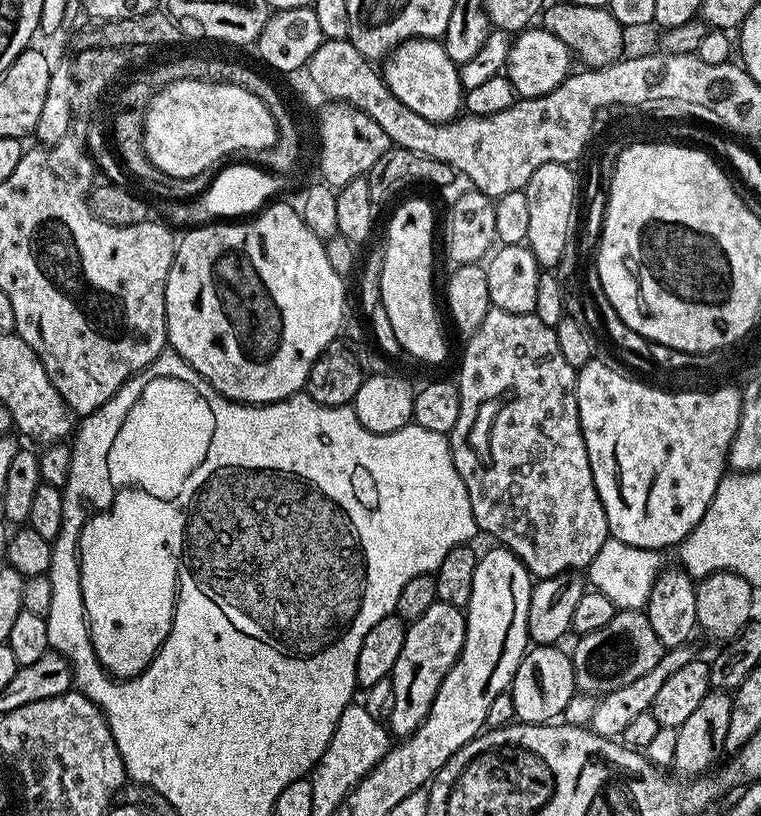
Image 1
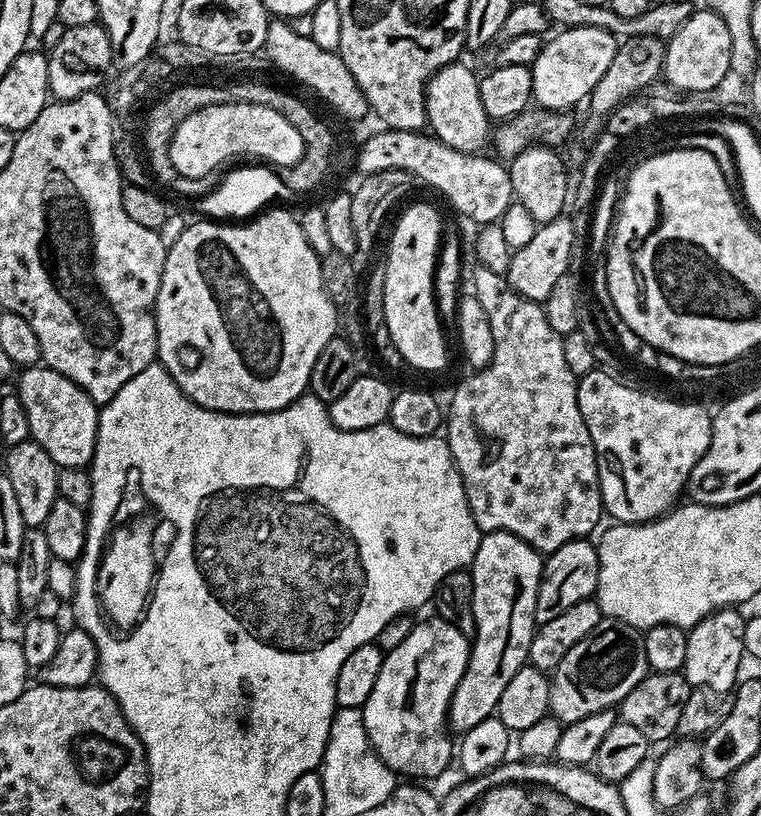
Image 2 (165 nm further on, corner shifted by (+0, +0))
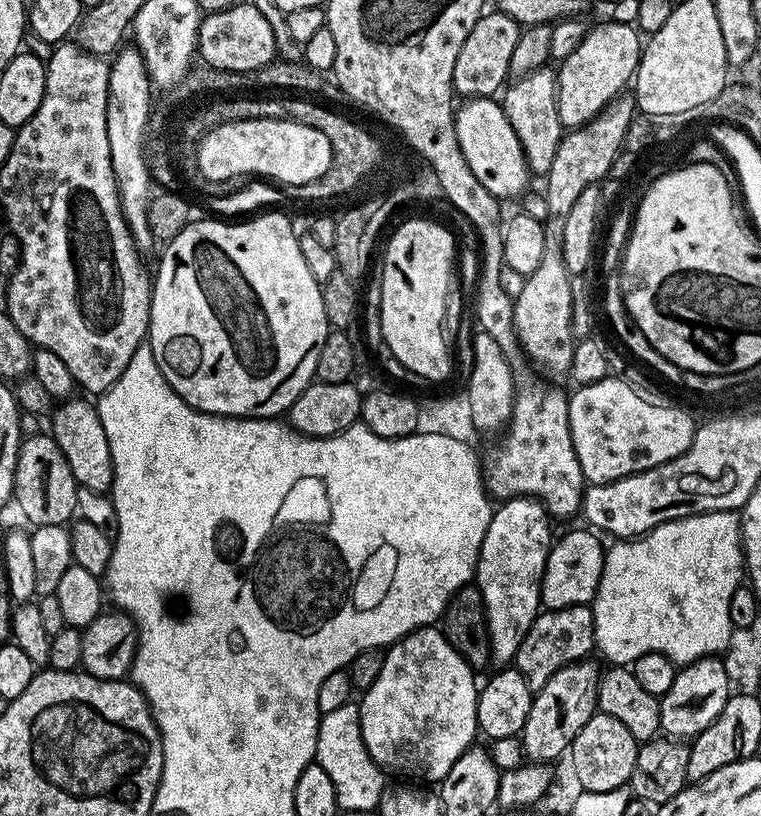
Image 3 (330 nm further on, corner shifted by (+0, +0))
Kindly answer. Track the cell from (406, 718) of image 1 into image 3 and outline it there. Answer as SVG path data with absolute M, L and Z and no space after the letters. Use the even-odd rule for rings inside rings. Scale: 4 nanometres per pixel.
M436 626L417 628L415 632L397 640L384 652L382 674L378 674L378 682L370 686L364 693L364 700L359 701L360 725L362 738L366 742L366 750L374 758L374 762L389 773L401 772L409 776L412 782L439 782L446 774L450 774L450 766L458 762L458 758L466 749L473 747L476 726L476 697L478 695L477 673L450 646L443 631Z

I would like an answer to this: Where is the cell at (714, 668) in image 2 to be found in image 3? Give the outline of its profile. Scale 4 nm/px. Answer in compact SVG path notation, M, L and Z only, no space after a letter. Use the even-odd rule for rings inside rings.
M703 656L693 664L681 667L674 678L674 686L659 697L660 732L668 738L695 738L714 722L714 718L718 718L718 714L722 714L722 706L726 706L729 695L730 685L723 659Z

